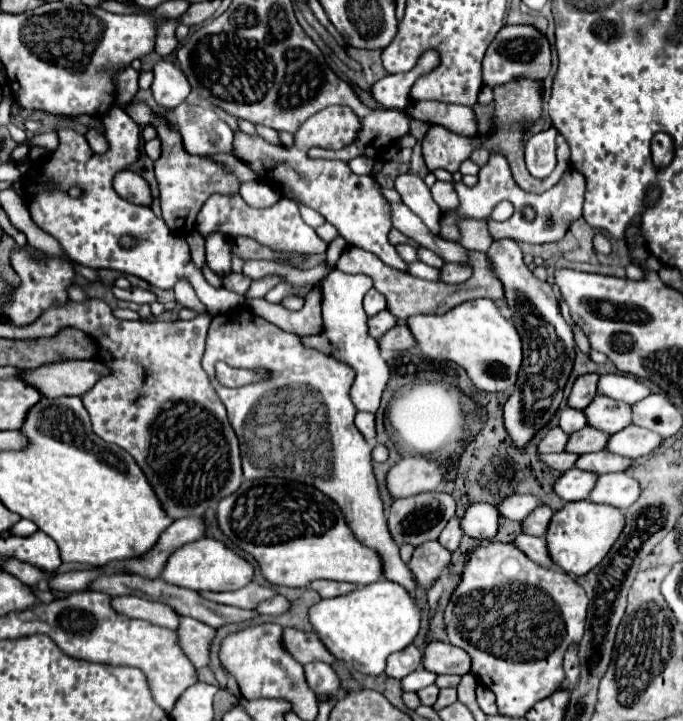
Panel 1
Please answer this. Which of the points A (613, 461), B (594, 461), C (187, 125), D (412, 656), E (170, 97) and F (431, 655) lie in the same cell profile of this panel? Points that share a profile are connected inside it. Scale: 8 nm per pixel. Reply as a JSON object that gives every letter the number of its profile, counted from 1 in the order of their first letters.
{"A":1,"B":1,"C":2,"D":3,"E":4,"F":5}

